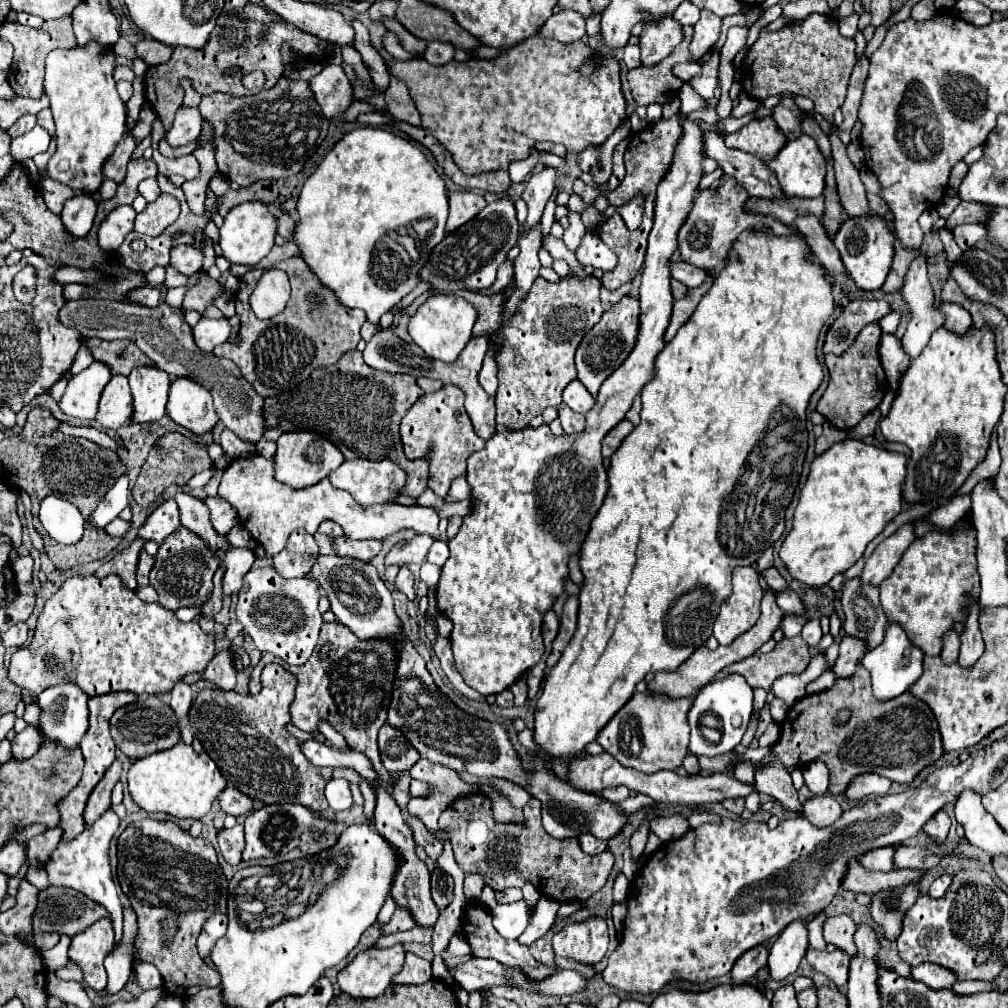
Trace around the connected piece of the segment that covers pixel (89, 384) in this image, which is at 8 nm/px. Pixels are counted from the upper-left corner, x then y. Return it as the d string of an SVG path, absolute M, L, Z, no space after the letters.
M92 363L88 369L72 375L62 399L58 401L60 411L78 419L94 419L100 393L110 377L110 369L104 363Z

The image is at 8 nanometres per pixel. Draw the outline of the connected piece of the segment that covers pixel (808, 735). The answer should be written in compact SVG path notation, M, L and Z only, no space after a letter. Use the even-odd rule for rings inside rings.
M862 665L848 679L838 679L830 689L806 695L796 701L782 721L780 739L758 765L782 763L788 771L802 769L812 761L826 763L830 771L830 793L840 795L850 779L860 773L878 773L896 783L912 783L930 763L944 755L938 723L930 707L912 693L902 693L892 701L878 701L870 691L870 675ZM850 707L852 717L846 727L834 727L838 709Z

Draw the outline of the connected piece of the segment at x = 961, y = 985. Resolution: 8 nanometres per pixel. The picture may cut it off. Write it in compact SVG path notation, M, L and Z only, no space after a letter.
M958 981L952 985L952 991L956 995L974 995L982 991L994 991L996 981Z

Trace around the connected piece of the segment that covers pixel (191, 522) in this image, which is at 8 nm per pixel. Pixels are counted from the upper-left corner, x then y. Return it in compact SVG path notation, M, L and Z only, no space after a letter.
M184 491L176 493L174 501L178 503L178 509L180 509L180 523L186 529L194 531L196 535L202 535L202 539L206 539L206 543L210 543L210 547L216 549L220 535L214 531L214 527L210 523L210 511L208 511L206 503Z

